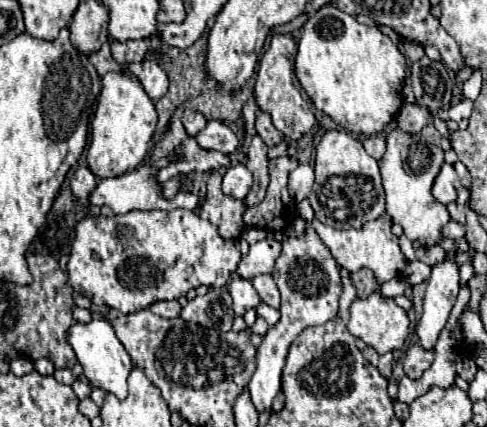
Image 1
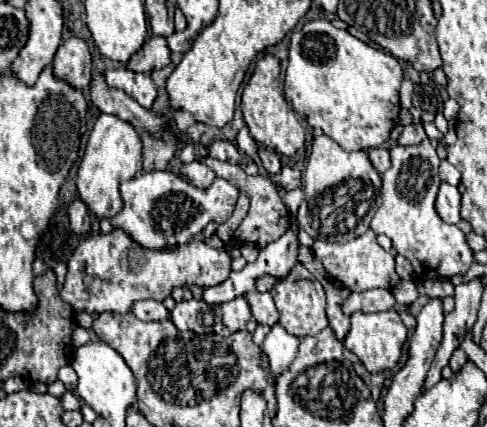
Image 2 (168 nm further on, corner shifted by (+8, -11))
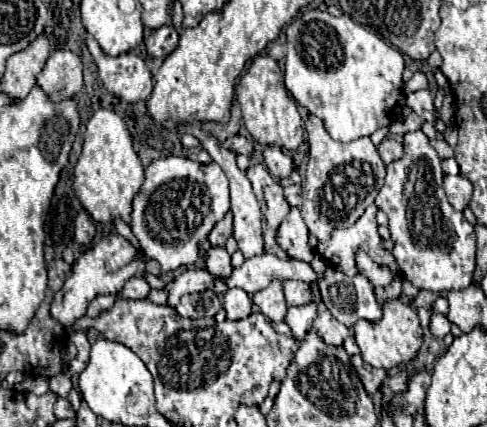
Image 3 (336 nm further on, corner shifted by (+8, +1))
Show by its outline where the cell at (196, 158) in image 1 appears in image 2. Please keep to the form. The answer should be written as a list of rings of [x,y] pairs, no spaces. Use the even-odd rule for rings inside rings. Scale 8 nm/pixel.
[[[198,154],[196,158],[198,158],[202,164],[206,164],[210,170],[214,170],[214,174],[216,174],[218,178],[228,180],[228,182],[234,184],[238,190],[242,190],[242,192],[248,194],[248,198],[250,198],[250,210],[248,210],[246,218],[242,220],[242,224],[240,224],[240,226],[236,228],[236,232],[234,232],[234,236],[236,236],[240,242],[252,242],[252,244],[264,248],[266,244],[278,240],[278,238],[290,228],[288,210],[286,210],[286,206],[282,204],[276,186],[282,186],[284,190],[294,190],[294,188],[298,188],[298,186],[302,184],[298,170],[292,170],[292,168],[288,168],[288,166],[282,166],[282,170],[280,170],[276,176],[272,176],[272,174],[268,174],[268,176],[260,176],[260,174],[258,174],[258,176],[248,176],[248,174],[244,172],[244,164],[228,164],[228,162],[220,162],[220,160],[216,160],[216,158],[200,156],[200,154]]]

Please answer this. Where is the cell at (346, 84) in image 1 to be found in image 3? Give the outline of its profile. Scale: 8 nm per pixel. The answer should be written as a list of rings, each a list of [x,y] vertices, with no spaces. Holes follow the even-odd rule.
[[[308,10],[286,26],[288,52],[286,52],[286,88],[310,114],[324,122],[324,128],[334,140],[352,142],[362,136],[374,134],[378,128],[390,126],[402,112],[402,54],[378,38],[374,32],[356,24],[350,16],[332,16],[322,10]]]

